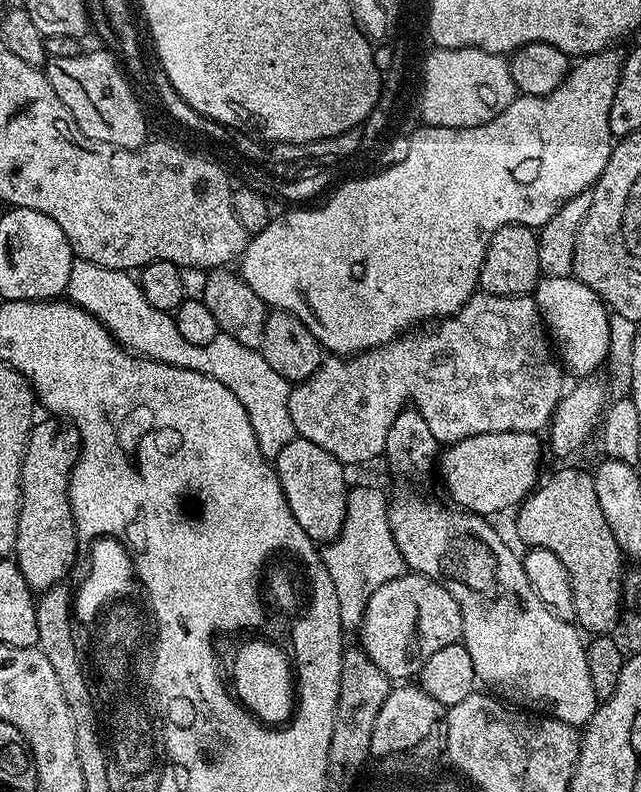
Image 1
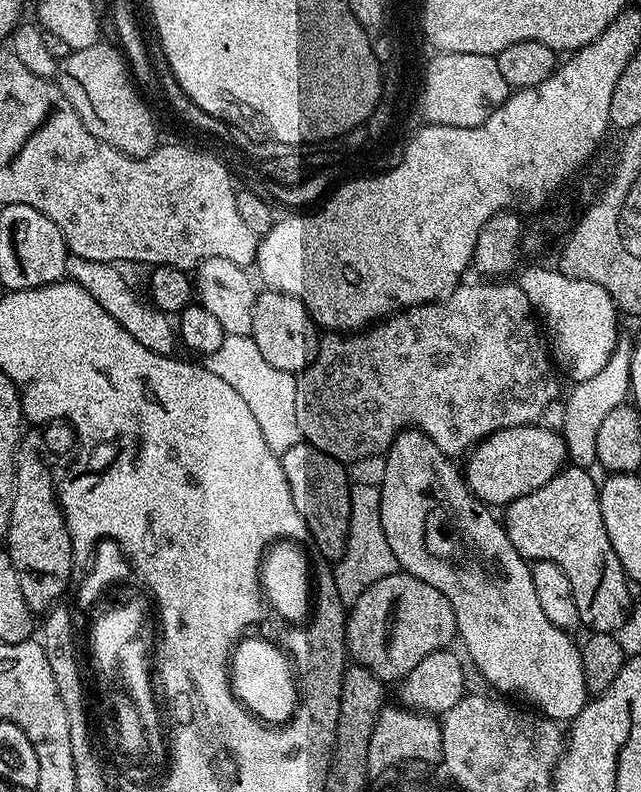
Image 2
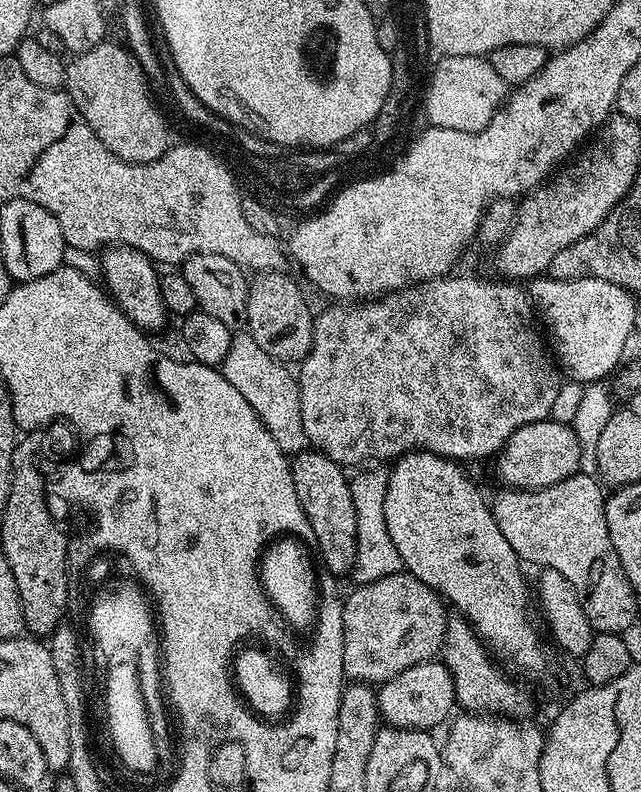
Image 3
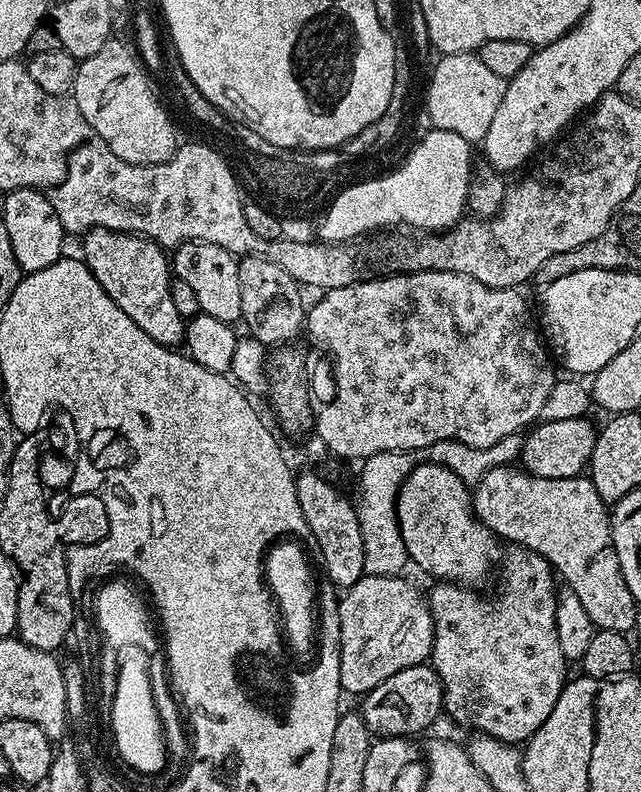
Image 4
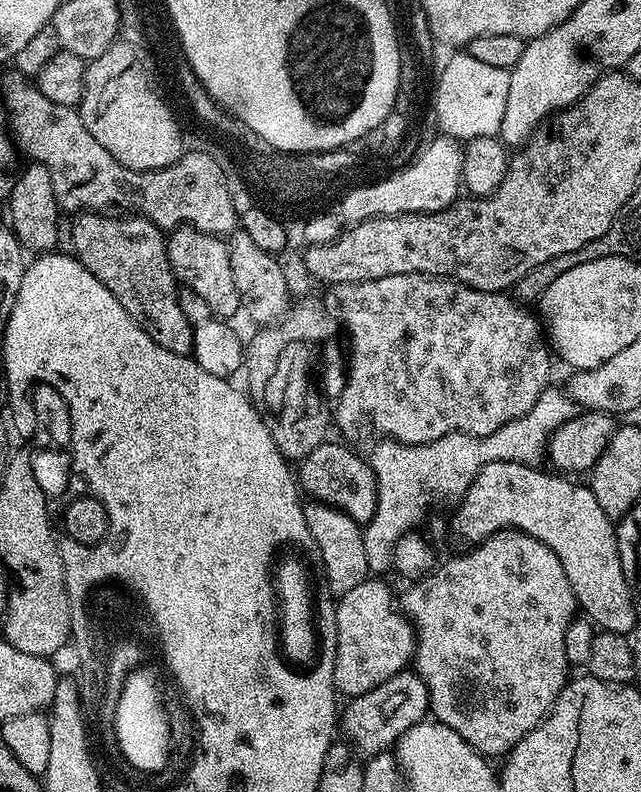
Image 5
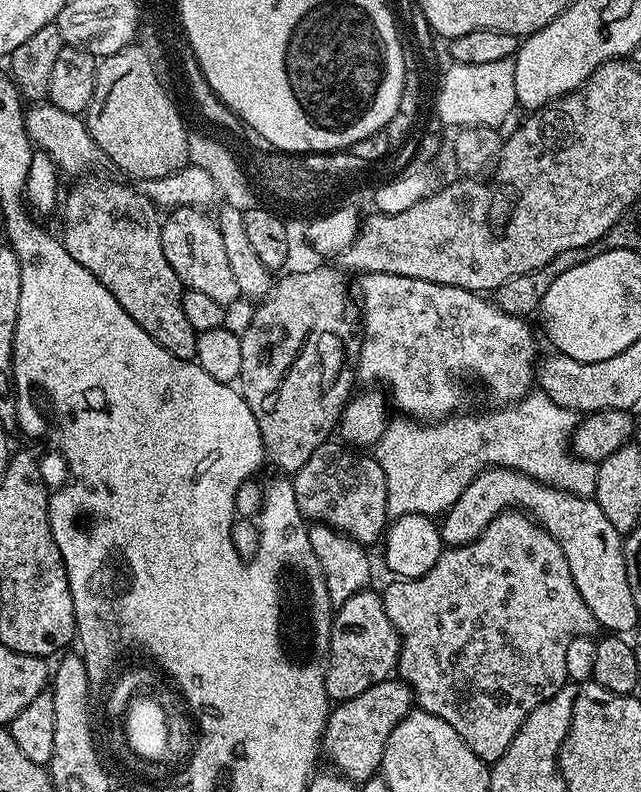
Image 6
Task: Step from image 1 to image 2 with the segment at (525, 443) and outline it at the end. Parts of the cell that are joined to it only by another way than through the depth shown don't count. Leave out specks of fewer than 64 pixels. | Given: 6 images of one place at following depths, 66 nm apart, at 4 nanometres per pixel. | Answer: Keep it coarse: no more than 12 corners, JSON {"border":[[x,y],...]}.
{"border":[[557,429],[498,430],[467,453],[473,496],[507,506],[559,474]]}

